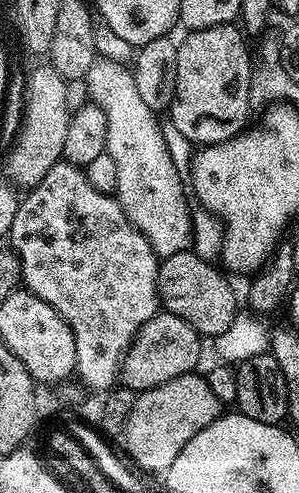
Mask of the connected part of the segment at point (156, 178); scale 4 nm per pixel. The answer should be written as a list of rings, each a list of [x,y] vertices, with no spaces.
[[[99,58],[92,69],[88,69],[85,80],[90,99],[106,114],[105,154],[114,162],[114,179],[118,182],[116,198],[122,212],[146,238],[155,255],[165,257],[191,250],[190,234],[194,231],[194,223],[190,220],[188,187],[183,172],[182,175],[178,172],[170,156],[166,135],[158,124],[159,116],[144,105],[136,90],[133,70],[125,62]]]

